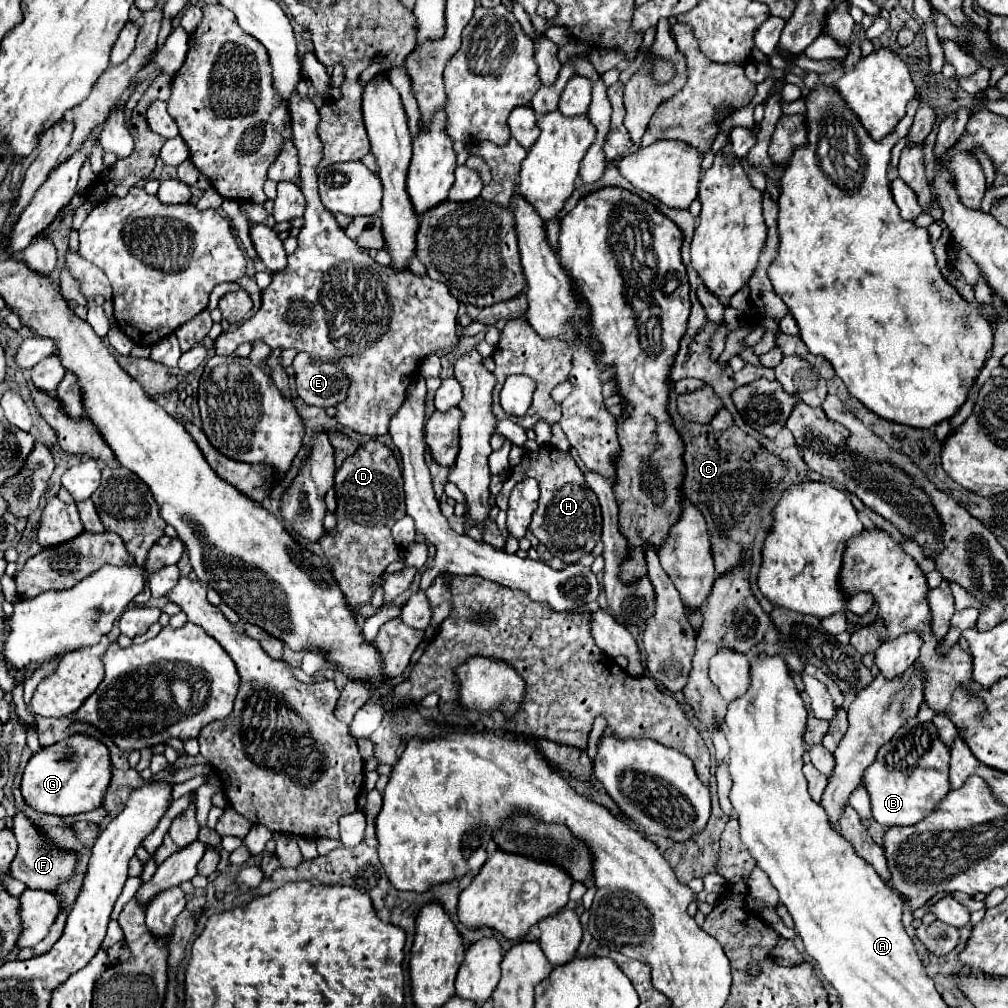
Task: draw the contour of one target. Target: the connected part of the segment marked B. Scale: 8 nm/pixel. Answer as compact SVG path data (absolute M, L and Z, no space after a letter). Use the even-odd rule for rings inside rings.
M916 717L906 721L902 729L886 743L886 747L880 749L874 765L866 769L864 773L864 787L870 795L870 807L872 807L872 819L878 821L882 827L910 827L932 815L938 807L938 803L948 795L950 791L950 749L938 741L938 731L934 723L920 723Z

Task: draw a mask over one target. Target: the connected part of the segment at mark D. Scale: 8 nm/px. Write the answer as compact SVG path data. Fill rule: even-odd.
M370 440L348 455L336 473L336 517L338 527L326 531L320 547L330 563L330 573L352 611L372 599L372 585L394 561L404 561L404 551L392 539L392 525L406 515L402 497L400 465L390 447Z

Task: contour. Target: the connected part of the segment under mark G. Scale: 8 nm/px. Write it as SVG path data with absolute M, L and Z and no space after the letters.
M74 733L50 747L34 753L24 769L22 795L38 811L54 815L80 815L102 805L112 781L112 761L108 747L92 735Z

